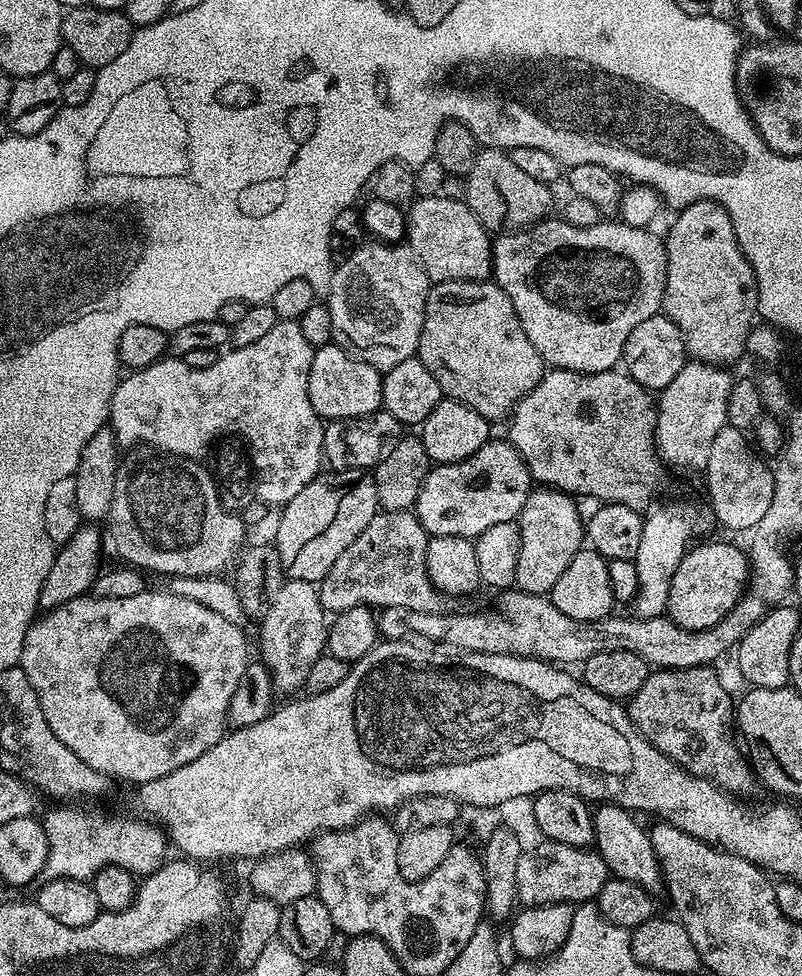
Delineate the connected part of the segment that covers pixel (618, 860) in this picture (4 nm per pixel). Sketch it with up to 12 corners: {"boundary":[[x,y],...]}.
{"boundary":[[629,809],[592,814],[595,851],[615,879],[663,893],[649,829]]}

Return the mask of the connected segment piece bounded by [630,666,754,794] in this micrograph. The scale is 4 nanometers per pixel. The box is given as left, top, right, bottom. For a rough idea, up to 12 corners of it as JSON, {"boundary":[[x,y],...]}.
{"boundary":[[711,667],[656,670],[631,697],[639,735],[745,794],[734,704]]}

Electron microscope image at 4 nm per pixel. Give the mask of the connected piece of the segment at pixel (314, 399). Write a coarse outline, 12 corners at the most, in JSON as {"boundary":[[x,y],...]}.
{"boundary":[[333,342],[312,353],[325,421],[381,411],[382,373]]}

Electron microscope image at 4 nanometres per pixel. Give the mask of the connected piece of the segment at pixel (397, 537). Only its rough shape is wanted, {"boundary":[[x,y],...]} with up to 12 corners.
{"boundary":[[377,511],[319,581],[325,613],[439,612],[415,511]]}

